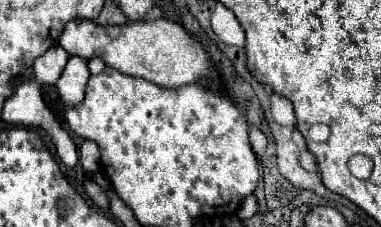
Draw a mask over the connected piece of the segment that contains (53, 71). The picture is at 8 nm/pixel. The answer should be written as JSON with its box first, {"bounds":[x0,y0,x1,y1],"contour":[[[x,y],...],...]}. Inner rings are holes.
{"bounds":[33,45,69,85],"contour":[[[61,45],[49,47],[33,63],[33,77],[35,77],[35,81],[53,85],[59,79],[59,75],[63,73],[63,69],[67,65],[67,59],[69,59],[69,53],[65,53],[65,49],[61,49]]]}

